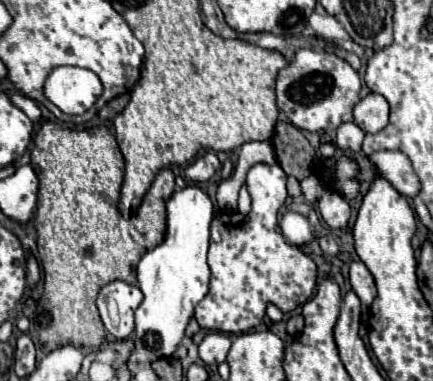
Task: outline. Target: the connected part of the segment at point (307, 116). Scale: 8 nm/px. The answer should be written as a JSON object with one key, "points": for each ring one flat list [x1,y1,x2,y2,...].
{"points":[[300,48,294,52,294,60,278,72,276,78,276,102,294,126,310,132,334,132,340,124,354,122,352,108,360,100,360,76,342,58,312,48]]}

